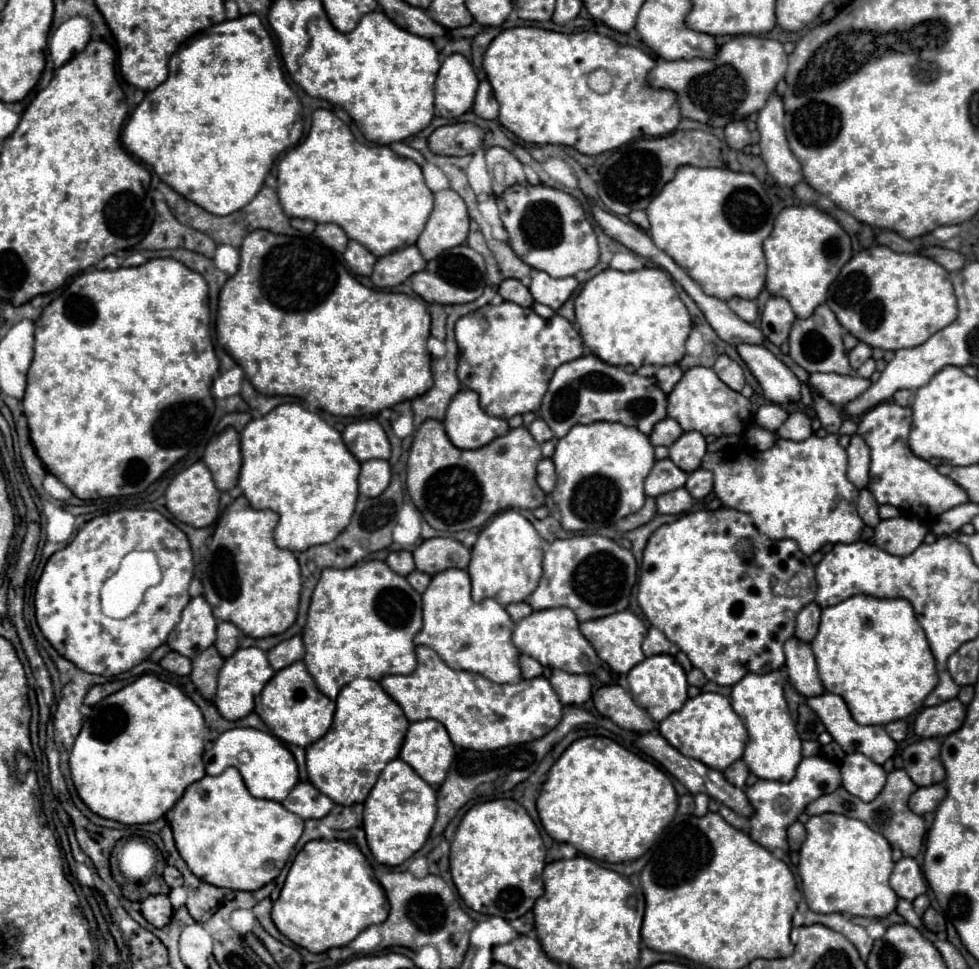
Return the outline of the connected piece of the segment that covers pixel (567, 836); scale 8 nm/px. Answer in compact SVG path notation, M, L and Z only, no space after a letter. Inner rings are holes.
M586 736L570 744L550 768L536 806L544 830L556 842L572 844L588 858L614 864L636 860L654 844L662 830L672 822L678 808L678 796L672 780L656 764L632 754L612 740Z

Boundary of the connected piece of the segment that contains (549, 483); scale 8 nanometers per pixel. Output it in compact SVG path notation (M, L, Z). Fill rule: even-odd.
M544 458L540 464L538 464L538 486L550 494L554 490L554 484L556 484L556 472L554 472L554 462L550 458Z

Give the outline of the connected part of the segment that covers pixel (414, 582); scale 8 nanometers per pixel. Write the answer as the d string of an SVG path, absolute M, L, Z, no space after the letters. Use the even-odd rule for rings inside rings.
M414 570L414 572L408 576L408 582L410 582L410 586L412 586L416 592L422 594L422 592L428 588L428 584L430 584L430 576L424 574L424 572Z

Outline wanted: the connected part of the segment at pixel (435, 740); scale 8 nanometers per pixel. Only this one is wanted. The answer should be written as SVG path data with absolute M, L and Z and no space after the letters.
M412 722L400 758L410 764L428 784L438 786L440 782L444 782L452 764L454 744L440 722Z

